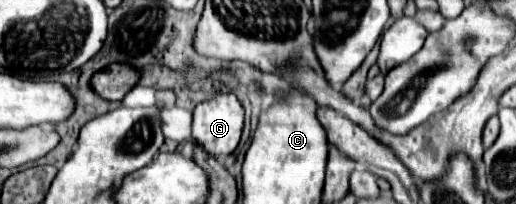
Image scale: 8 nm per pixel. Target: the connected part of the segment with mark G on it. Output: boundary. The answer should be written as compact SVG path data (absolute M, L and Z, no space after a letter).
M216 93L194 109L192 141L202 145L214 157L230 155L242 135L244 107L238 97L230 93Z

